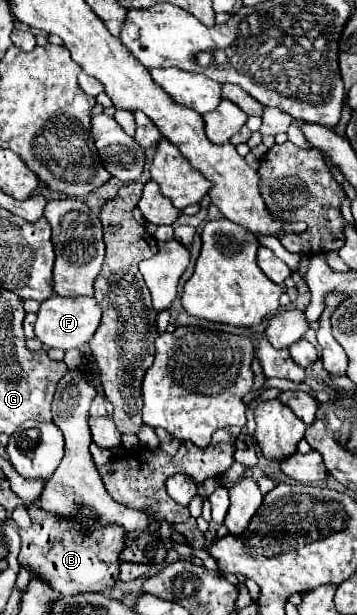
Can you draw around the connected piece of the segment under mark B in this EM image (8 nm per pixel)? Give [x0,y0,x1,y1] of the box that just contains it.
[17,504,127,596]

